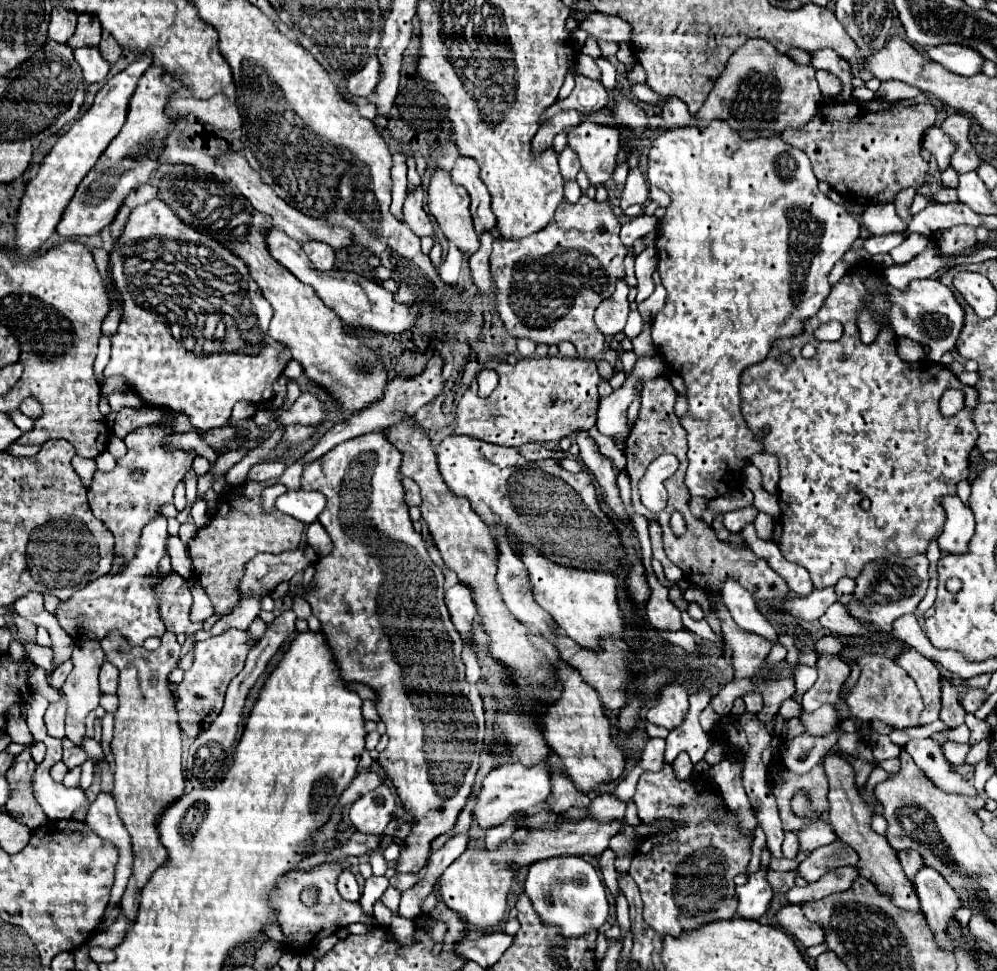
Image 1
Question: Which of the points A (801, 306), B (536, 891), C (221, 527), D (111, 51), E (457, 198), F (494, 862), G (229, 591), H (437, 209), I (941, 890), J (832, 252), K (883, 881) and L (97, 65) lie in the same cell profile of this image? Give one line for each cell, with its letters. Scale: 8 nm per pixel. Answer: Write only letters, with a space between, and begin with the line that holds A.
A J
B
C G
D
E H
F
I
K
L

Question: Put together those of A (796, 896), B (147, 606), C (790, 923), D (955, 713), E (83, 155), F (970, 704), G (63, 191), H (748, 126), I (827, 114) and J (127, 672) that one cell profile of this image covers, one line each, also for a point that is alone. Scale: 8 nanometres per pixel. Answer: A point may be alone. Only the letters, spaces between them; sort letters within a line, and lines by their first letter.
A
B
C
D
E G
F
H
I
J

